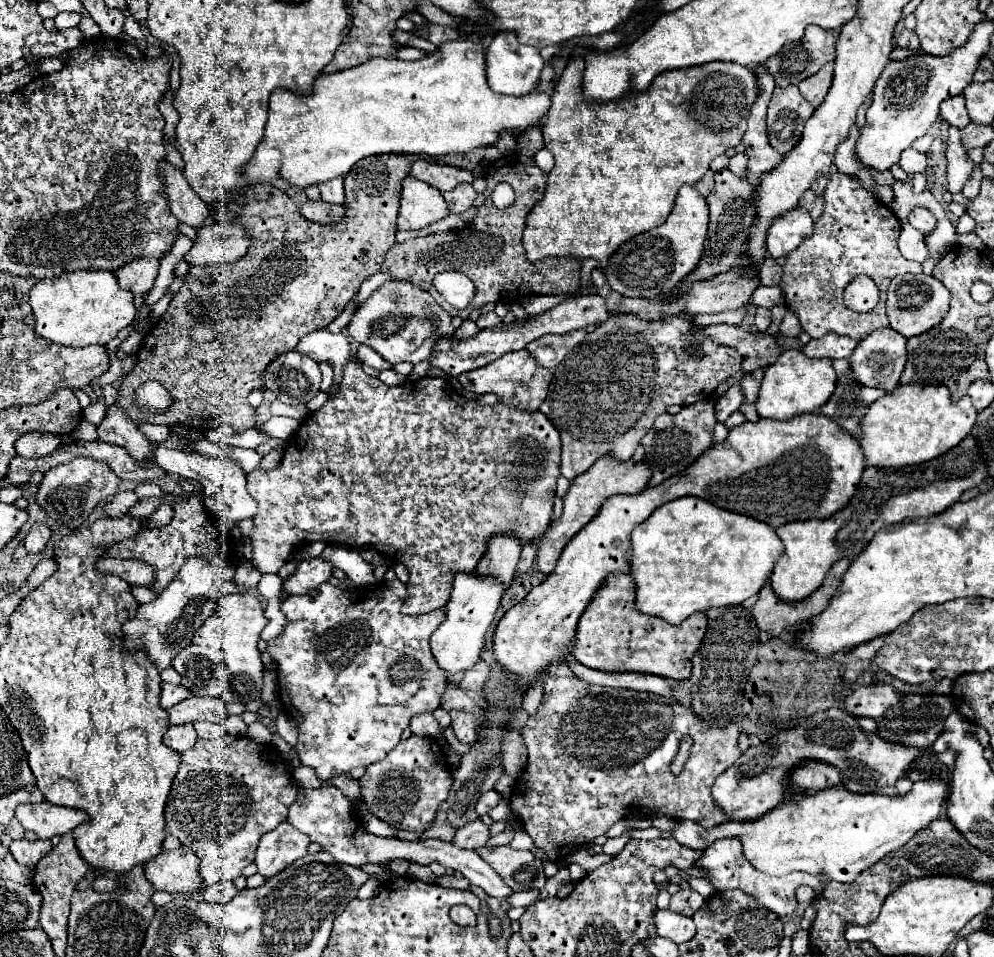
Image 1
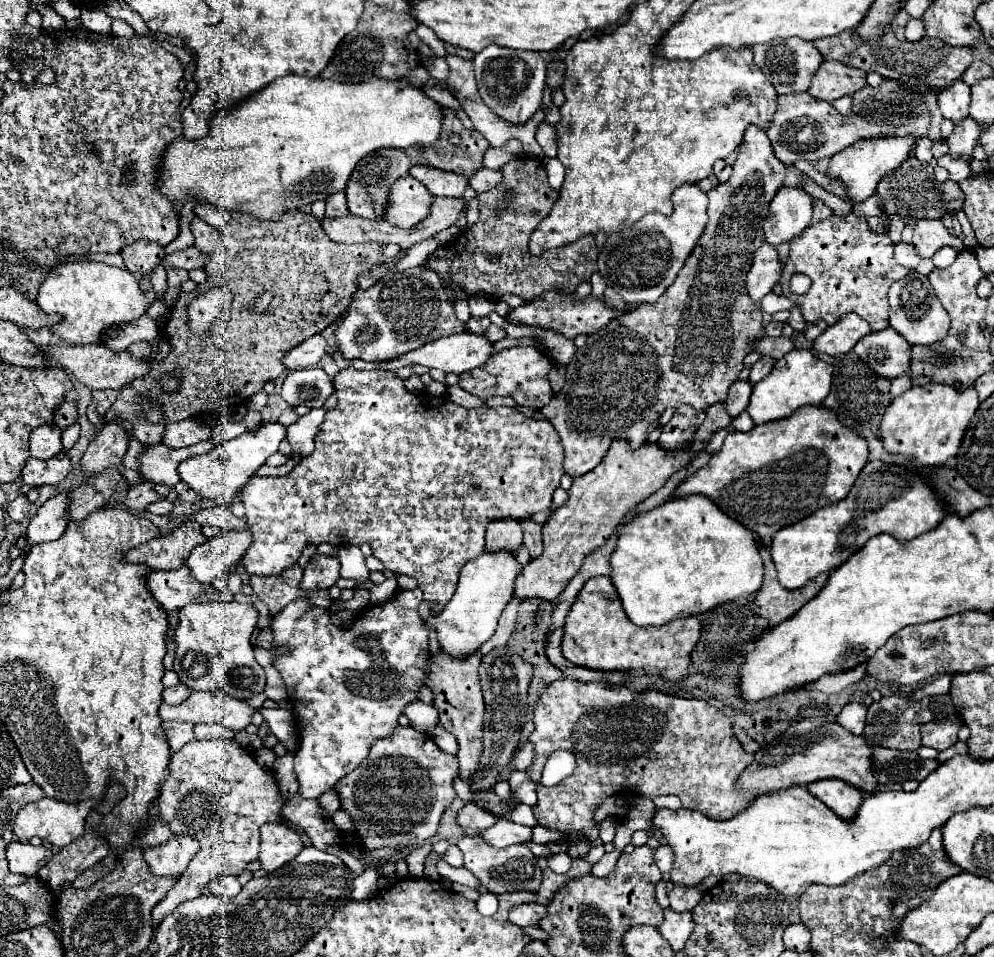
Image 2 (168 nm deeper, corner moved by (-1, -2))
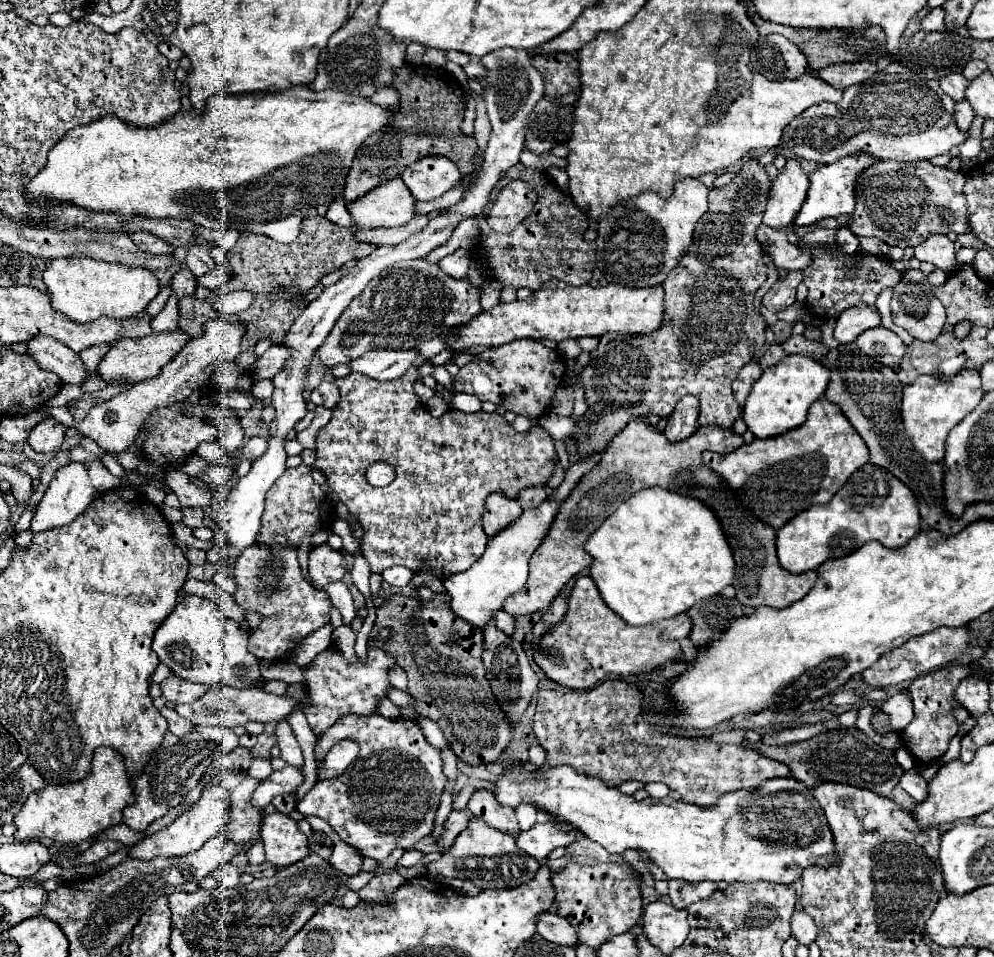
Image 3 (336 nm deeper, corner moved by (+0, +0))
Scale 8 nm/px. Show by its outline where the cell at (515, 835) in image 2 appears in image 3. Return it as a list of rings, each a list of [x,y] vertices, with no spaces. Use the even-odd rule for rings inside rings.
[[[554,822],[534,824],[528,832],[520,832],[516,836],[518,848],[536,860],[546,858],[558,846],[566,848],[574,842],[576,842],[576,836],[572,832],[566,832],[564,828],[560,828]]]

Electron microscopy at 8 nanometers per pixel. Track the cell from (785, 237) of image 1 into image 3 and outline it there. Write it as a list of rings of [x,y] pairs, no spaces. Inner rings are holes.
[[[788,158],[784,170],[772,180],[768,208],[764,212],[764,224],[770,228],[788,228],[792,226],[798,208],[802,208],[810,178],[800,166],[798,158]]]

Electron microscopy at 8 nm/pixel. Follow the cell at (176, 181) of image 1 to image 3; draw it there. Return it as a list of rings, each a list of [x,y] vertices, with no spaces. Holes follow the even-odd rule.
[[[192,244],[186,254],[186,268],[194,276],[204,276],[210,272],[210,266],[214,266],[214,260],[210,256],[210,248],[204,244]]]

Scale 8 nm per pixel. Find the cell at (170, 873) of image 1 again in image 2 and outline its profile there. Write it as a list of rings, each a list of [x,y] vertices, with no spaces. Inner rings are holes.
[[[173,836],[171,842],[155,848],[143,848],[143,858],[155,876],[177,878],[197,854],[199,844],[191,836]]]

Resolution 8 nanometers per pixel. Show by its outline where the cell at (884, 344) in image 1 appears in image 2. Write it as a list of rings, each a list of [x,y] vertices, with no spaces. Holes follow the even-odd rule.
[[[885,328],[861,338],[853,352],[879,376],[893,380],[909,370],[911,346],[895,330]]]

